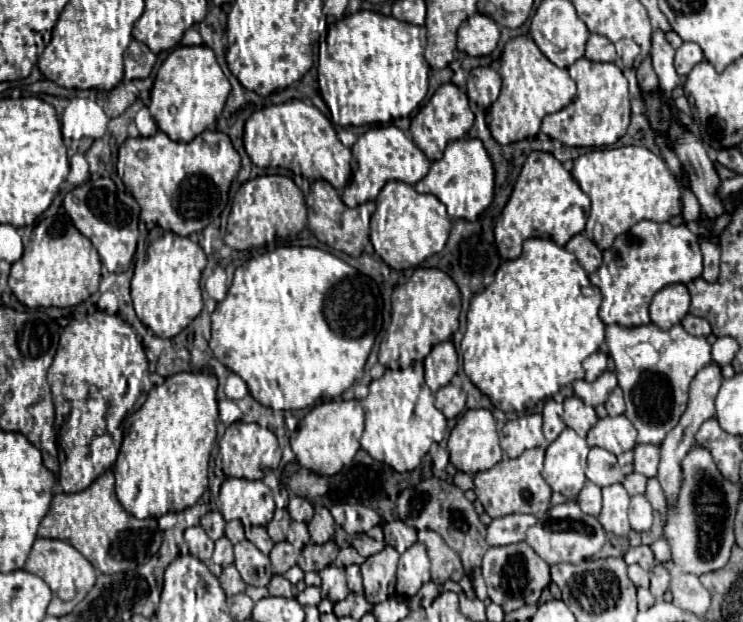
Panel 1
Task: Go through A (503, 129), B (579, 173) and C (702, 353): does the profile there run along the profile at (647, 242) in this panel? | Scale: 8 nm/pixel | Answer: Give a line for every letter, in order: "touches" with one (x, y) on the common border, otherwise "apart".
A: apart
B: touches (632, 226)
C: touches (626, 326)

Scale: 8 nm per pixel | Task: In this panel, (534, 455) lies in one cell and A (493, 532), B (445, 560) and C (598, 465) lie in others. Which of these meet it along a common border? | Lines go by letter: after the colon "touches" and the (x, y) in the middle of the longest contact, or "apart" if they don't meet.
A: touches (515, 513)
B: apart
C: apart

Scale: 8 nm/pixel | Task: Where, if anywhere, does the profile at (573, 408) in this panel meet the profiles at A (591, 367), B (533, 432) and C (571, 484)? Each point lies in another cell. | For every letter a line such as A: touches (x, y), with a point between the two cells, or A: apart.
A: apart
B: apart
C: touches (575, 431)

